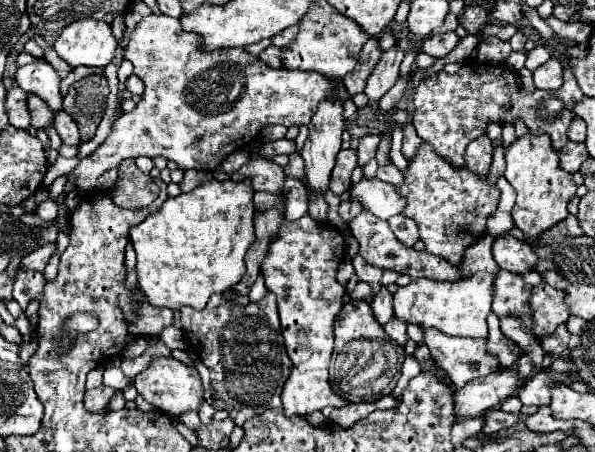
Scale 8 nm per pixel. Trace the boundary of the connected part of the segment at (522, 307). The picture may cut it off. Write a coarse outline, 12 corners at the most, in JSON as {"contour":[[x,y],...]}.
{"contour":[[518,274],[494,278],[492,312],[532,326],[532,288]]}

